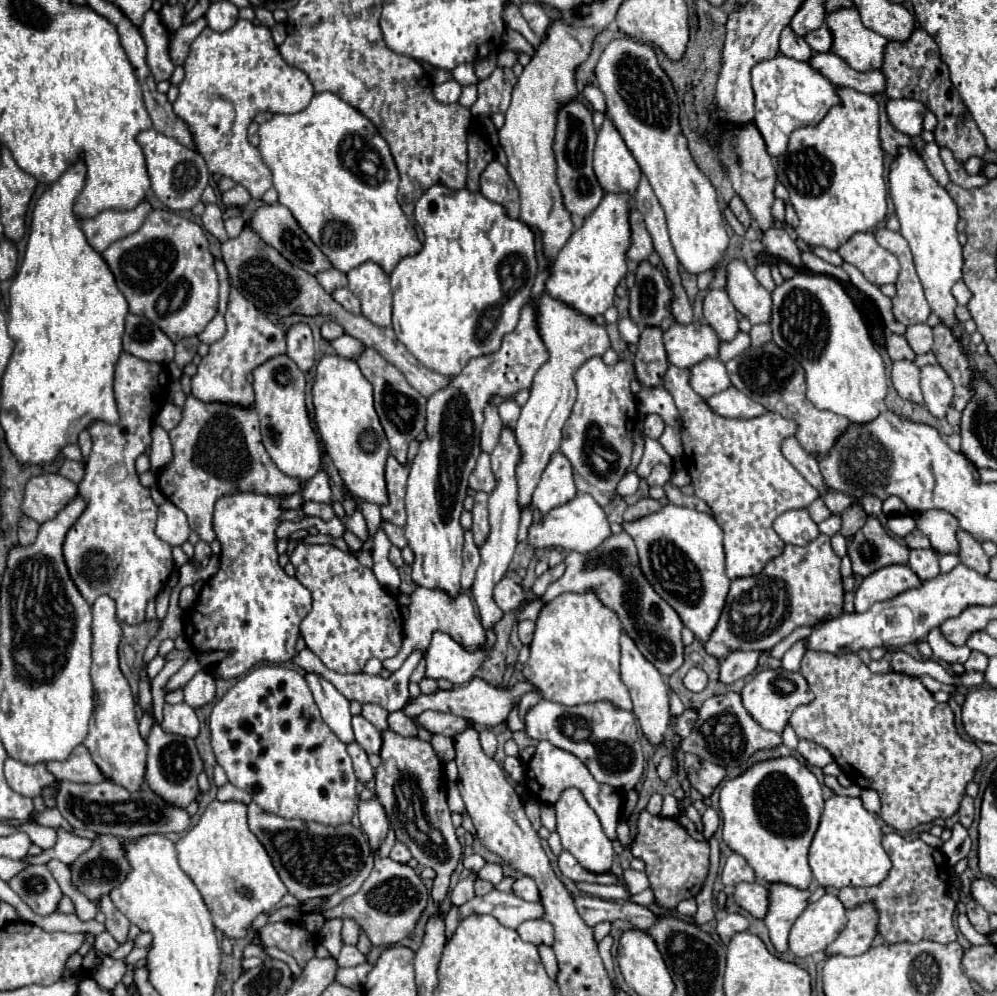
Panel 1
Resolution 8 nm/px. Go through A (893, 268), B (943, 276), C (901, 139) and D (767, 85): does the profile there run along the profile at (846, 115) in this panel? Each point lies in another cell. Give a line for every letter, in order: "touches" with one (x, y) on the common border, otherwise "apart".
A: touches (853, 235)
B: touches (887, 185)
C: touches (878, 124)
D: touches (788, 141)

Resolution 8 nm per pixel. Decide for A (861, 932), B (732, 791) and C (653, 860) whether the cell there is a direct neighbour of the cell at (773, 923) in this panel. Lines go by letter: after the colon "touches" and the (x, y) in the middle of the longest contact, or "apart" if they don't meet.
A: apart
B: touches (790, 884)
C: apart

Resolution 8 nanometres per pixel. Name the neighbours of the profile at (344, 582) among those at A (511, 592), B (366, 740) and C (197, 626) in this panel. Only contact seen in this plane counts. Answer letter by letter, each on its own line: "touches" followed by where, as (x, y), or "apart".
A: apart
B: apart
C: touches (311, 597)

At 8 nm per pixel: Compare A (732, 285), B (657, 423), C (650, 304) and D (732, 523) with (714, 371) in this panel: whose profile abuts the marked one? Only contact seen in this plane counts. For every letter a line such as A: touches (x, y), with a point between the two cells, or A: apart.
A: apart
B: apart
C: apart
D: touches (693, 388)

